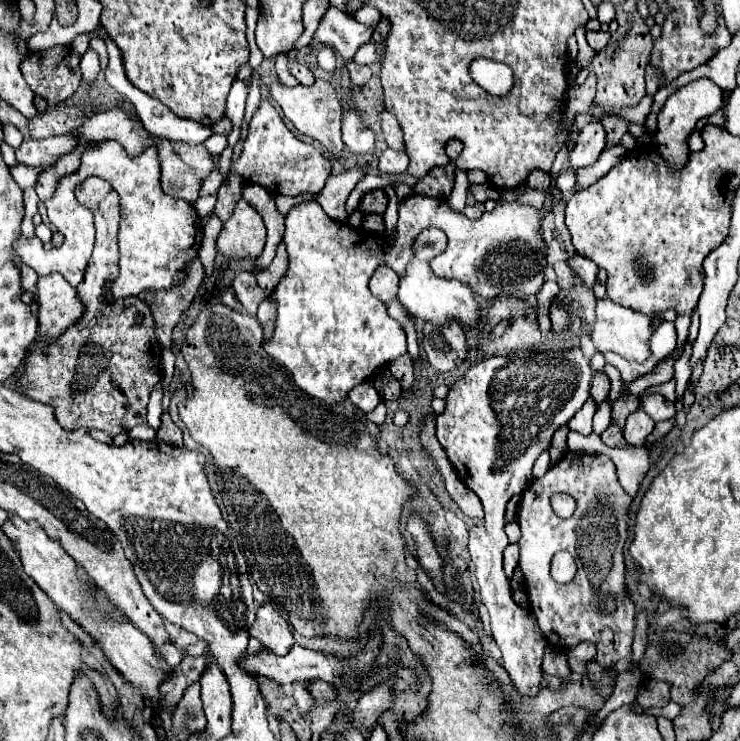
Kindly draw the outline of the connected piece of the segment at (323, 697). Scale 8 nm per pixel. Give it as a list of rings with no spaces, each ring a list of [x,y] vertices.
[[[321,680],[309,682],[307,690],[311,692],[311,696],[313,696],[319,704],[331,704],[331,702],[335,702],[335,700],[337,700],[337,696],[335,696],[335,692],[333,692],[331,684],[325,684],[325,682],[321,682]]]

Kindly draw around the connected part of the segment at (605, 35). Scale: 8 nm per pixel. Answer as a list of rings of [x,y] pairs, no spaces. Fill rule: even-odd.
[[[587,30],[587,42],[589,42],[589,46],[597,52],[597,50],[601,50],[603,46],[607,46],[607,42],[609,42],[609,32],[607,30],[597,30],[597,32],[591,32],[591,30]]]

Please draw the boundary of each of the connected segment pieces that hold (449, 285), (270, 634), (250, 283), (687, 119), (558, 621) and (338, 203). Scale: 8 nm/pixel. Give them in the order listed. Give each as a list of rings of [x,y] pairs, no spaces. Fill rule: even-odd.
[[[425,228],[413,244],[415,256],[407,268],[407,274],[399,282],[397,296],[399,296],[401,304],[407,308],[407,312],[415,318],[433,322],[437,326],[447,326],[451,322],[457,322],[457,324],[461,324],[461,328],[473,330],[481,322],[483,316],[481,316],[481,306],[475,300],[471,288],[467,288],[465,284],[459,284],[459,280],[437,280],[437,276],[429,268],[431,256],[441,254],[445,248],[447,248],[447,236],[437,228]]]
[[[263,604],[257,610],[257,620],[251,626],[249,634],[265,644],[273,654],[287,654],[293,646],[293,634],[289,632],[289,624],[285,618],[281,618],[279,612],[273,610],[271,604]]]
[[[241,272],[235,276],[233,284],[231,284],[237,300],[241,302],[241,306],[245,308],[247,314],[255,316],[255,310],[259,306],[259,302],[263,300],[263,290],[257,286],[255,278],[251,272]]]
[[[709,78],[689,82],[687,86],[679,88],[673,96],[667,98],[665,106],[661,108],[661,112],[657,116],[655,144],[657,144],[657,152],[661,154],[661,158],[667,164],[671,164],[671,168],[683,168],[683,164],[687,164],[687,160],[689,160],[689,146],[687,146],[689,134],[695,130],[695,126],[701,118],[709,118],[721,106],[723,106],[721,88],[715,82],[711,82]]]
[[[567,452],[565,458],[551,466],[543,478],[535,478],[529,488],[521,494],[521,502],[517,508],[517,524],[521,526],[521,558],[519,568],[525,574],[527,592],[531,610],[539,620],[539,626],[543,634],[547,636],[549,644],[553,646],[577,646],[583,640],[589,640],[597,648],[597,662],[601,662],[603,668],[611,668],[617,660],[631,654],[633,644],[633,628],[635,628],[635,604],[629,600],[627,588],[625,588],[625,558],[623,558],[623,546],[627,540],[627,510],[631,506],[631,496],[621,488],[615,464],[611,458],[603,454],[577,454]],[[555,492],[565,492],[575,498],[577,508],[575,514],[567,520],[561,520],[551,512],[549,496]],[[569,550],[571,556],[577,562],[577,576],[571,584],[557,584],[549,576],[549,564],[555,552]],[[609,594],[615,594],[617,598],[617,610],[615,614],[601,614],[599,602],[607,600]]]
[[[357,166],[351,170],[345,170],[337,176],[329,176],[325,188],[317,194],[317,202],[323,206],[323,210],[337,220],[347,220],[349,214],[345,210],[345,202],[351,194],[351,190],[365,178],[367,166]]]

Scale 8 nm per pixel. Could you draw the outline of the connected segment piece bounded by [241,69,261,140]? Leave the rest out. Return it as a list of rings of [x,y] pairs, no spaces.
[[[255,69],[252,73],[250,81],[251,87],[246,101],[244,119],[241,124],[241,140],[245,140],[247,137],[249,122],[261,102],[259,78]]]

